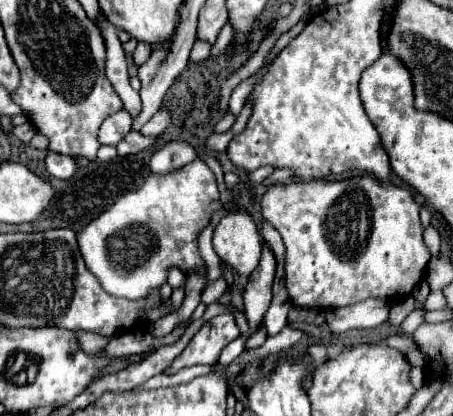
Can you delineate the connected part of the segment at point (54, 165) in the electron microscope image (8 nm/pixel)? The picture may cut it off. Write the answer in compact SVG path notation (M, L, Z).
M48 152L46 158L44 158L44 164L46 164L46 172L54 178L70 178L74 172L76 172L76 166L74 166L74 160L72 156L64 156L64 154L56 154L56 152Z

